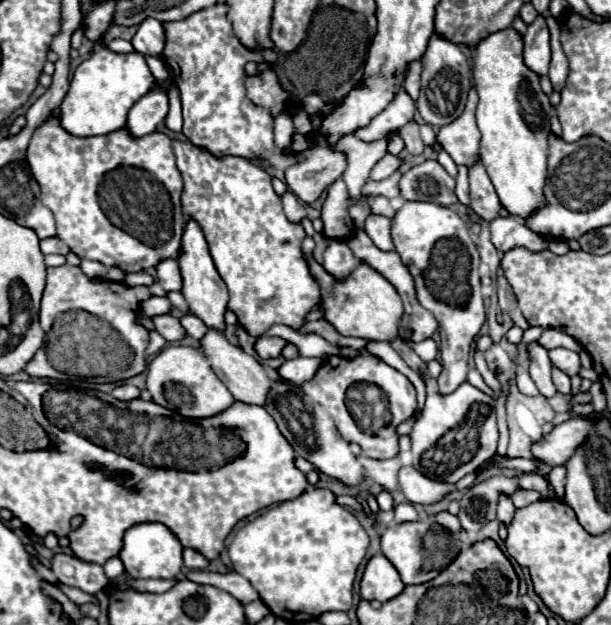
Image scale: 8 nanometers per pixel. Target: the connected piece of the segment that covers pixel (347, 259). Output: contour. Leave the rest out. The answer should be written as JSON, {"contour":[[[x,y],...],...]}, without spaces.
{"contour":[[[331,239],[329,247],[325,249],[325,259],[323,259],[323,267],[333,273],[335,277],[343,279],[347,277],[355,267],[359,265],[359,261],[353,257],[351,249],[347,247],[347,243],[343,239]]]}

